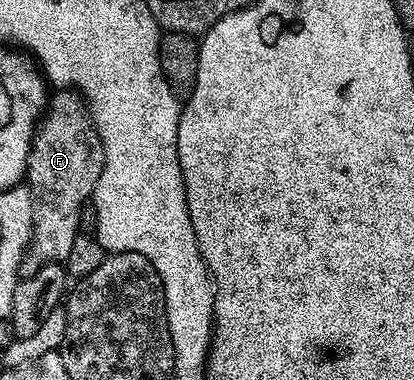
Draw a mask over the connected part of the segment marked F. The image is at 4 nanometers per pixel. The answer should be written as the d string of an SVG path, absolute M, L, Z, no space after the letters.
M61 89L50 94L46 110L36 128L35 138L31 140L31 154L27 160L25 184L33 199L33 235L27 254L19 264L23 277L33 275L42 265L66 262L73 239L80 234L79 219L84 212L83 204L92 200L97 179L103 166L103 148L97 135L91 115L87 112L87 103L80 93L73 89Z

